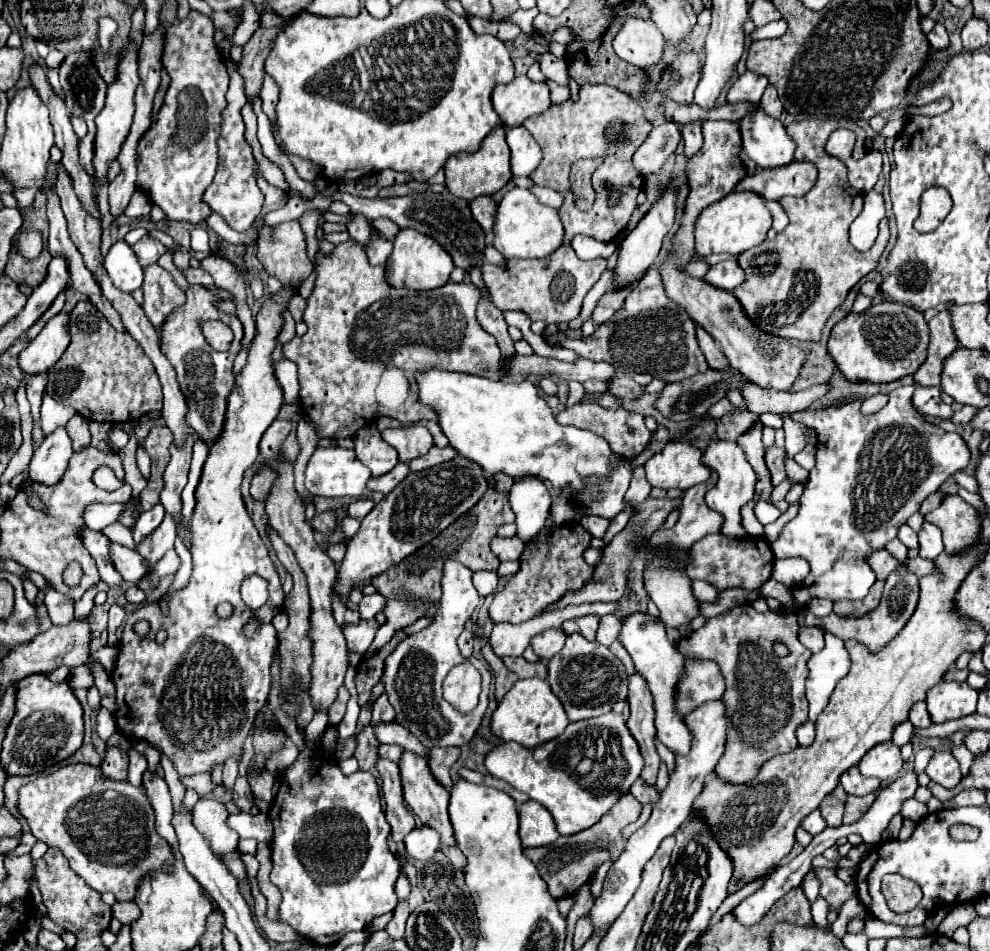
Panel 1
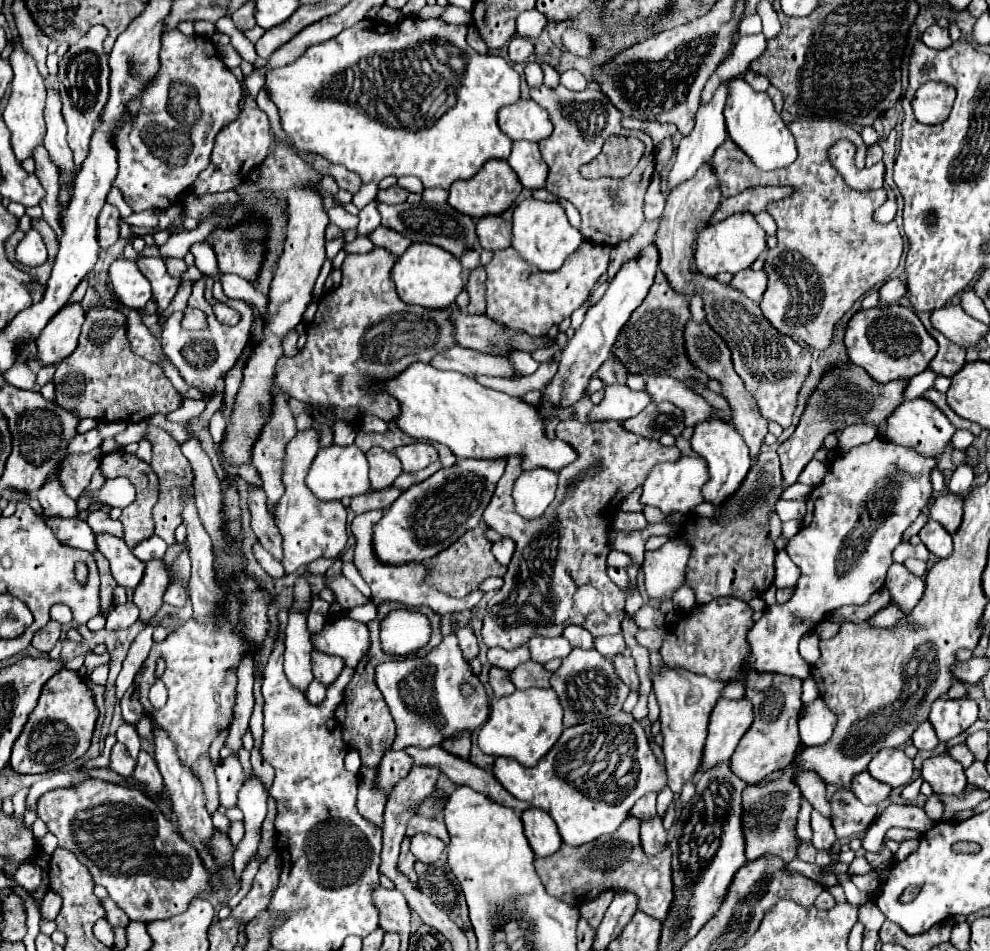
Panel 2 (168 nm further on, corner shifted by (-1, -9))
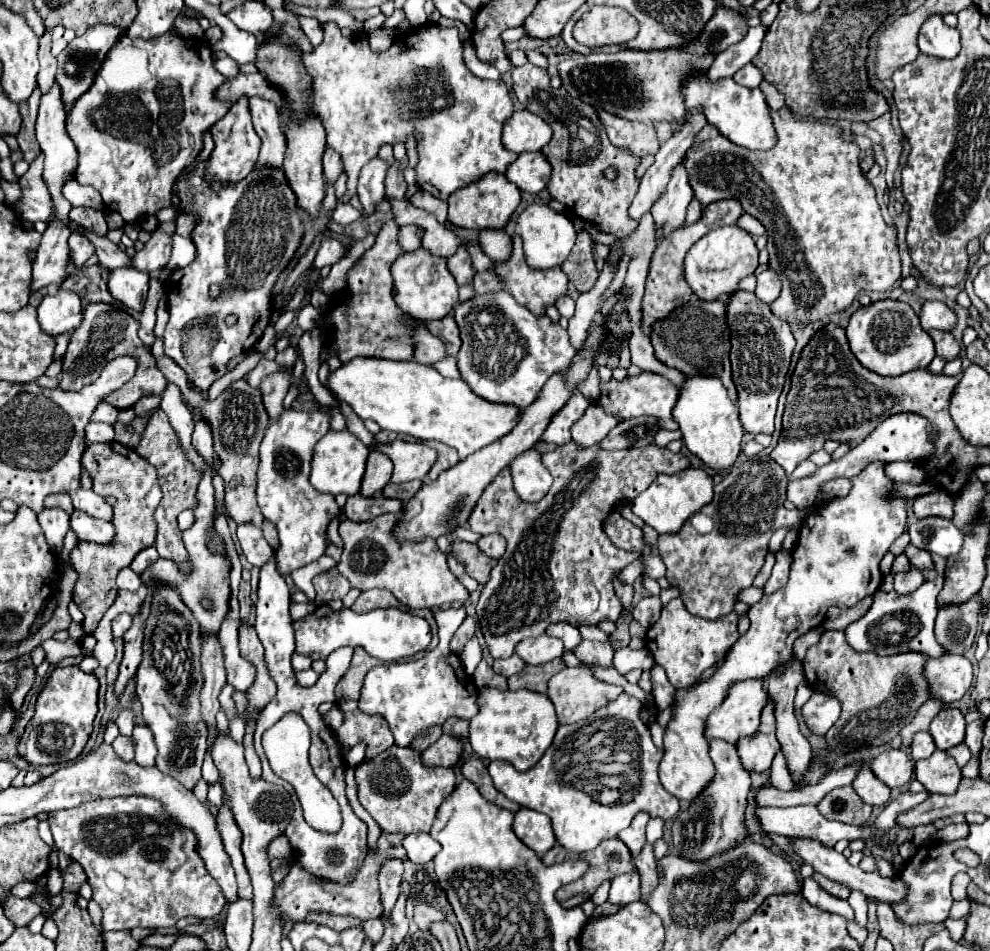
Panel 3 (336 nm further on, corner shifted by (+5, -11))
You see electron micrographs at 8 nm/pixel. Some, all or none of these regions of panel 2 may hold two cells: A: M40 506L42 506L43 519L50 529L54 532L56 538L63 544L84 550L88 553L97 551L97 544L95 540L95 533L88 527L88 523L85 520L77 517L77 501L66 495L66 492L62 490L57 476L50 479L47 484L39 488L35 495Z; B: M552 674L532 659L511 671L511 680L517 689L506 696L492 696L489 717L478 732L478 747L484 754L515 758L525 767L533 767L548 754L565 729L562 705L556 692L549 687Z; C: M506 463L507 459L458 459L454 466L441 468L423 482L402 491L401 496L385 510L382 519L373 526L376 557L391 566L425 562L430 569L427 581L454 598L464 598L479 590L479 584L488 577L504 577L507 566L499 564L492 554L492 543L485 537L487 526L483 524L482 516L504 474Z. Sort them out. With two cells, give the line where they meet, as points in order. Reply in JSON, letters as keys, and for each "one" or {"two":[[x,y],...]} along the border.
{"A":{"two":[[76,517],[49,517],[44,520]]},"B":{"two":[[548,688],[530,686],[525,689],[517,689]]},"C":{"two":[[481,521],[450,545],[424,561]]}}

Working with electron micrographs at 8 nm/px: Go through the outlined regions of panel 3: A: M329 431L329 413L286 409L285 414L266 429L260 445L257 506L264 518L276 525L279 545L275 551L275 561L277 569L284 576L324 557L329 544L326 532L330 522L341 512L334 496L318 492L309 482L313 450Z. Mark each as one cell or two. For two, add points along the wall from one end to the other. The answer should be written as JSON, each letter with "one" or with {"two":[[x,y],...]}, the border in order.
{"A":"one"}

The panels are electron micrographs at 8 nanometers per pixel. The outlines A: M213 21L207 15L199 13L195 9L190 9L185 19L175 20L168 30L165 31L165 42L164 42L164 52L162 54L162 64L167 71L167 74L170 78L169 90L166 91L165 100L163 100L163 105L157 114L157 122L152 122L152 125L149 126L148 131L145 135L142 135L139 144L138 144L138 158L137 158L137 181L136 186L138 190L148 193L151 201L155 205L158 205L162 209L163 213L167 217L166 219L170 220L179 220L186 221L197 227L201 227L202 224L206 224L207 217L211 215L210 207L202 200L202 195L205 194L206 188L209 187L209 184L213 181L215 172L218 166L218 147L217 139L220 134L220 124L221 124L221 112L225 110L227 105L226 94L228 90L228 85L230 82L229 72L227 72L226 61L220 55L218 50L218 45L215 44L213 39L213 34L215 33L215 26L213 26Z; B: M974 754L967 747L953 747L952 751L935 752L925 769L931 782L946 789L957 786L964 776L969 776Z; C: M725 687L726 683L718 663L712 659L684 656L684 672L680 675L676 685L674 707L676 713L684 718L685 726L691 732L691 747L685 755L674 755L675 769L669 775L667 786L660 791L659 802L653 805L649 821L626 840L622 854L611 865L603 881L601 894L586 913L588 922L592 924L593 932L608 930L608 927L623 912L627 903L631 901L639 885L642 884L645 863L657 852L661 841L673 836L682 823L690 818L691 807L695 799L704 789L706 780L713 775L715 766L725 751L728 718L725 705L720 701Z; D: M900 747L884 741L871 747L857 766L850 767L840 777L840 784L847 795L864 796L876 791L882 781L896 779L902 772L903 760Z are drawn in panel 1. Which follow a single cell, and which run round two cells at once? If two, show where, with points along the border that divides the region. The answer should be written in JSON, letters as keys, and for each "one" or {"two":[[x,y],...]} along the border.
{"A":"one","B":{"two":[[952,751],[951,754],[958,762],[959,770],[964,775]]},"C":{"two":[[719,700],[713,699],[702,703],[690,711],[684,718]]},"D":{"two":[[857,766],[858,770],[865,776],[876,777],[881,781]]}}

